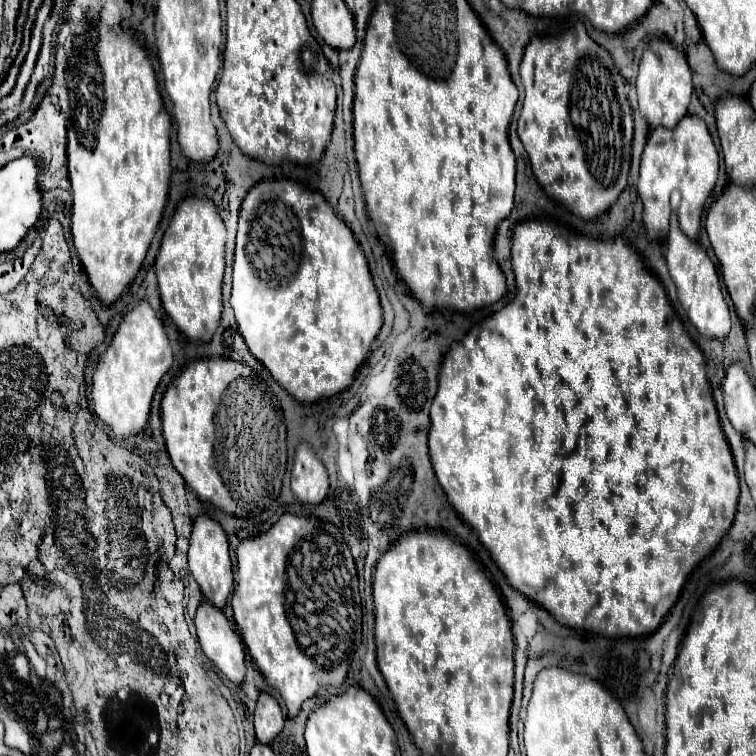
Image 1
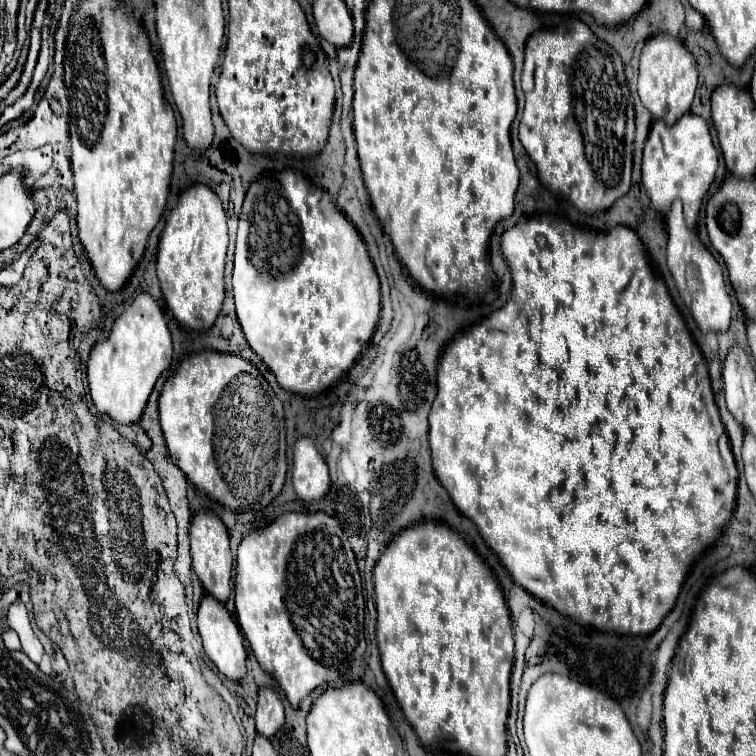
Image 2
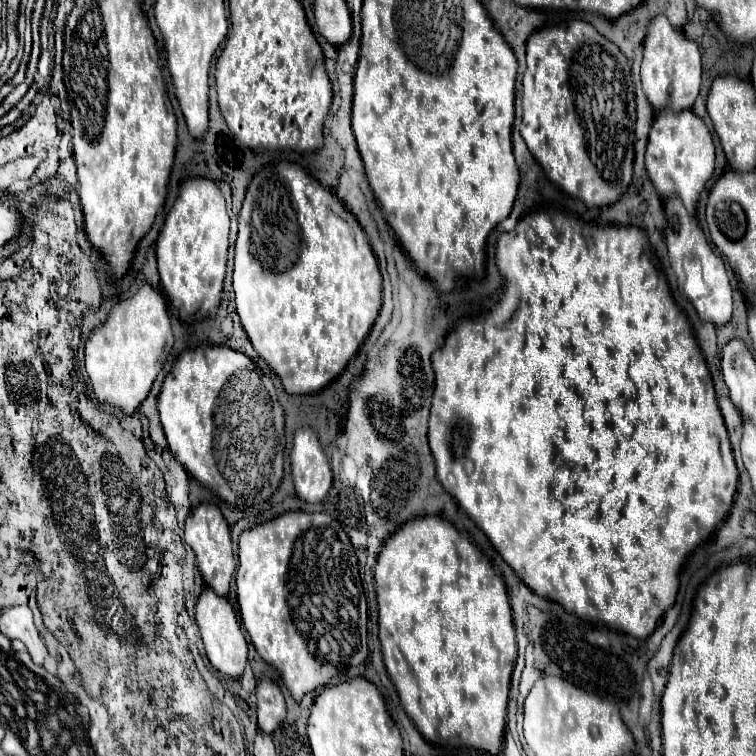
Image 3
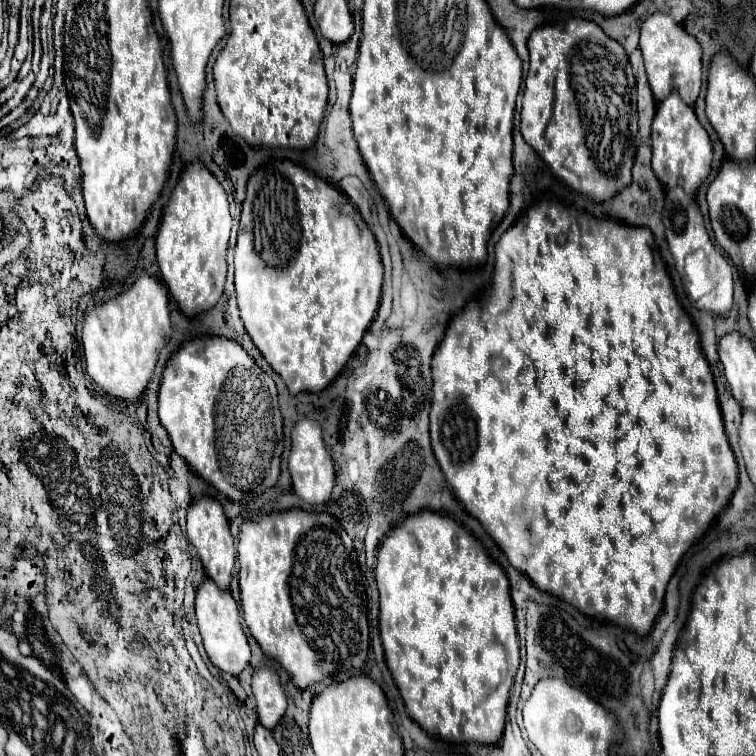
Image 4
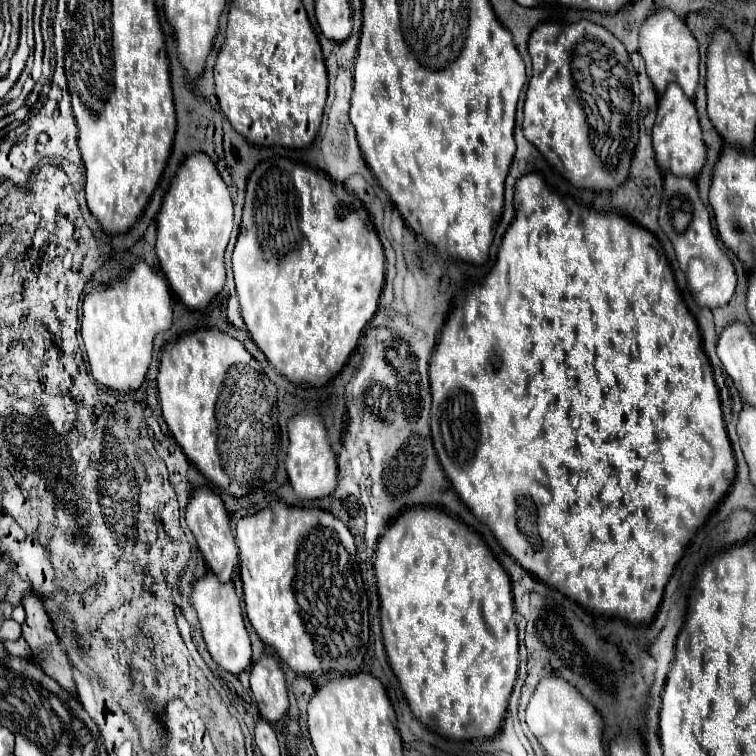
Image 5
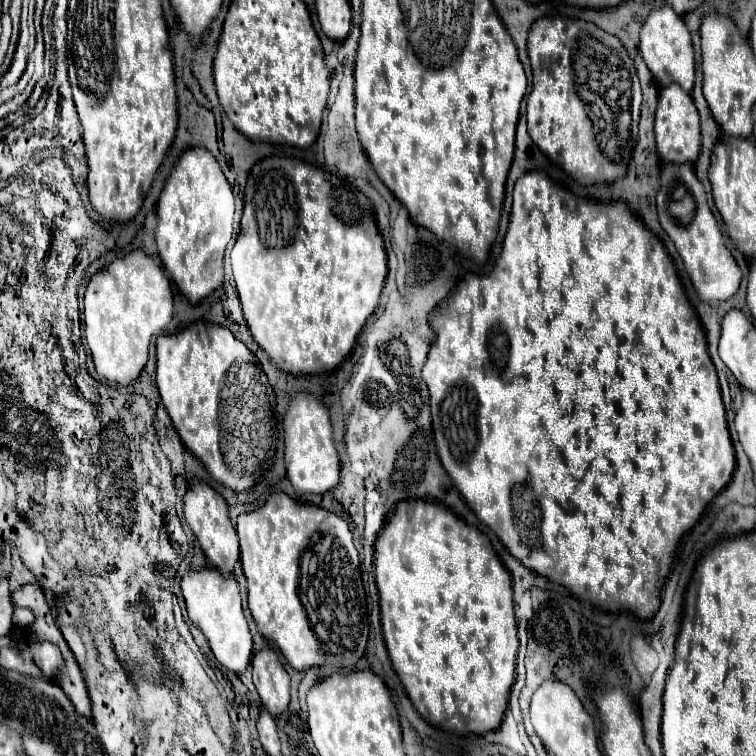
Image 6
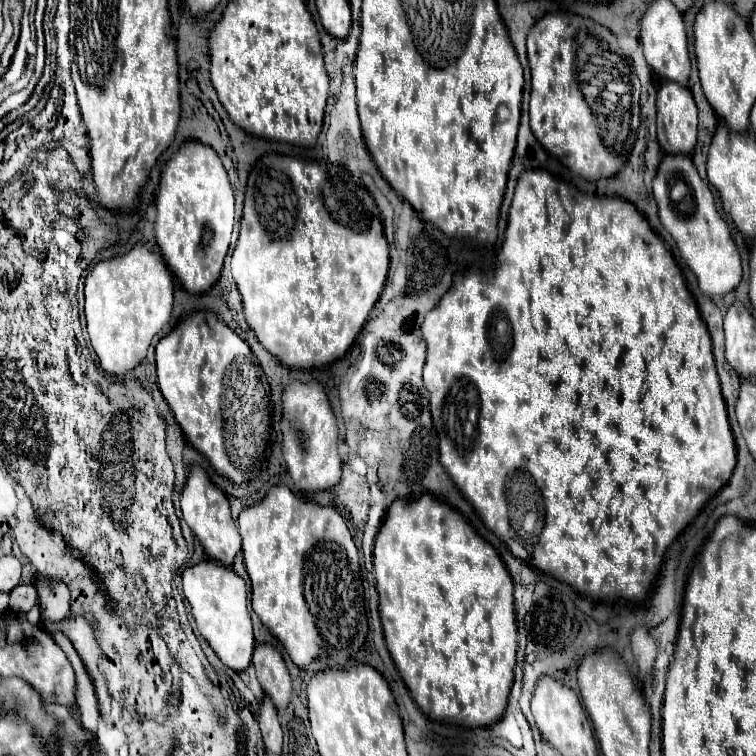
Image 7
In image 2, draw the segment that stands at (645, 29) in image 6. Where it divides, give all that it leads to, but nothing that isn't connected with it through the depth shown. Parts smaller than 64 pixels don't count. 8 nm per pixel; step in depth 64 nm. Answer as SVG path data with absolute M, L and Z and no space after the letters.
M664 32L648 38L640 56L638 96L644 108L650 110L652 118L664 120L666 124L674 124L680 116L684 116L690 110L696 88L698 88L698 70L694 64L694 56L690 56L688 48Z

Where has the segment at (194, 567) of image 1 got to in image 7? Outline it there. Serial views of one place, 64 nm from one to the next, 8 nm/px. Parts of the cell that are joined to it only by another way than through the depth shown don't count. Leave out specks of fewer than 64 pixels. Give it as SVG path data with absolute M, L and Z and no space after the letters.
M200 466L190 468L186 488L182 490L182 496L180 496L180 506L182 506L182 516L184 516L186 524L192 528L192 532L200 540L206 556L210 560L216 560L218 564L222 564L226 568L232 568L232 562L234 562L236 554L240 552L238 526L234 524L234 520L230 516L228 498L224 496L224 492L220 488L216 488L210 482L208 474Z

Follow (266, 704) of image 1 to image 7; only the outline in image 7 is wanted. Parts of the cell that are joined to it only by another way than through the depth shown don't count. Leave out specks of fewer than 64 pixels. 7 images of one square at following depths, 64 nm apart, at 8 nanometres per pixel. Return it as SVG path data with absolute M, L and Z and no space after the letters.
M270 644L256 646L252 664L256 668L256 678L264 694L272 700L276 710L284 710L292 696L292 682L280 652Z

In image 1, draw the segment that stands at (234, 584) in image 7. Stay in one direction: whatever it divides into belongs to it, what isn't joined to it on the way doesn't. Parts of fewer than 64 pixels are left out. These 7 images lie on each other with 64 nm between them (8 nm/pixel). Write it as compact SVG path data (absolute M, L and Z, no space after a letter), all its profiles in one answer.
M202 602L194 616L196 634L206 658L234 684L242 684L246 672L246 652L240 636L222 614L210 602Z

